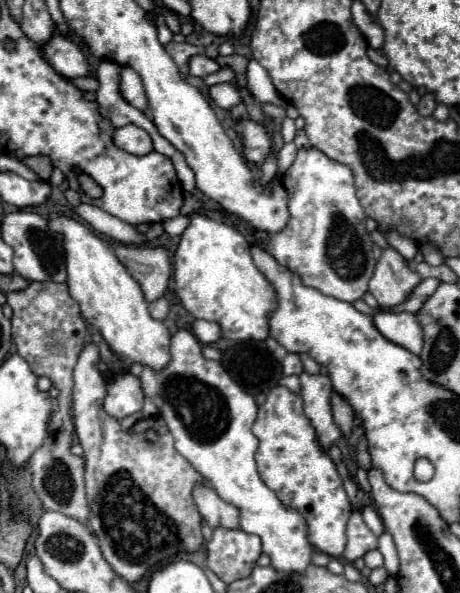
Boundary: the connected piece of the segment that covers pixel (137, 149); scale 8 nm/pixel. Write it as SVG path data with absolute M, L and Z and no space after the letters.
M126 125L126 127L120 127L114 131L112 135L116 147L132 153L132 155L148 155L152 151L152 141L150 141L150 135L136 127L136 125Z

